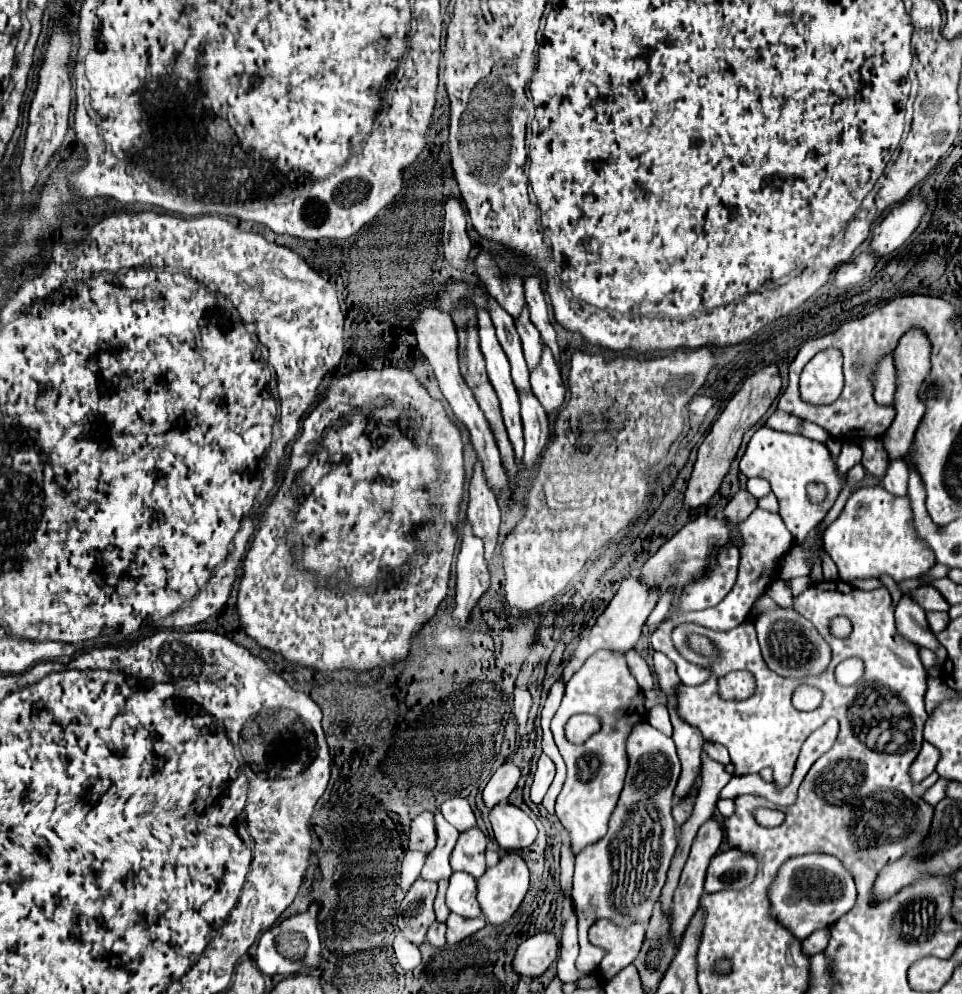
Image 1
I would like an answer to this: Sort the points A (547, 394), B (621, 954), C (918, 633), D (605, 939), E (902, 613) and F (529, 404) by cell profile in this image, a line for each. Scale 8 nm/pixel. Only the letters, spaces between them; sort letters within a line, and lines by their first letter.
A
B D
C E
F

